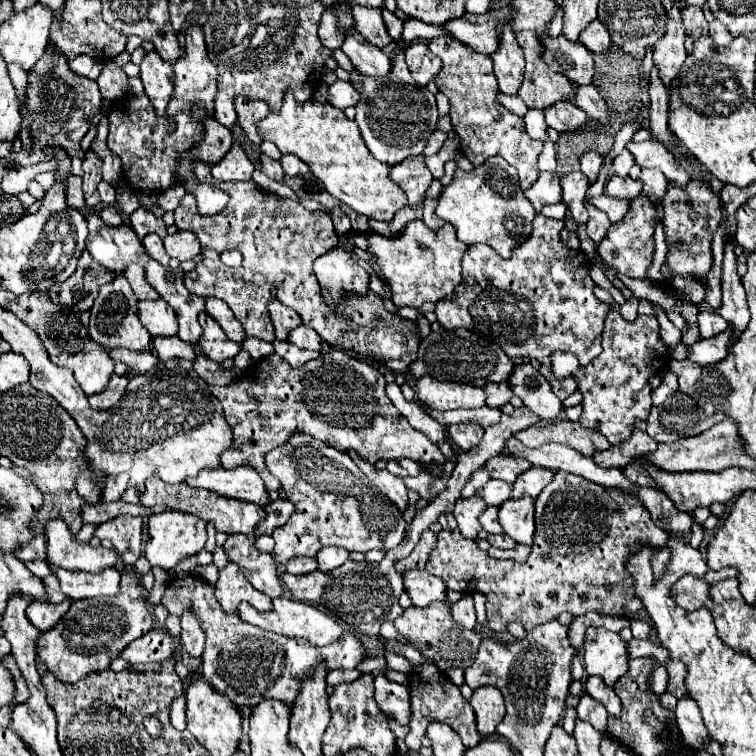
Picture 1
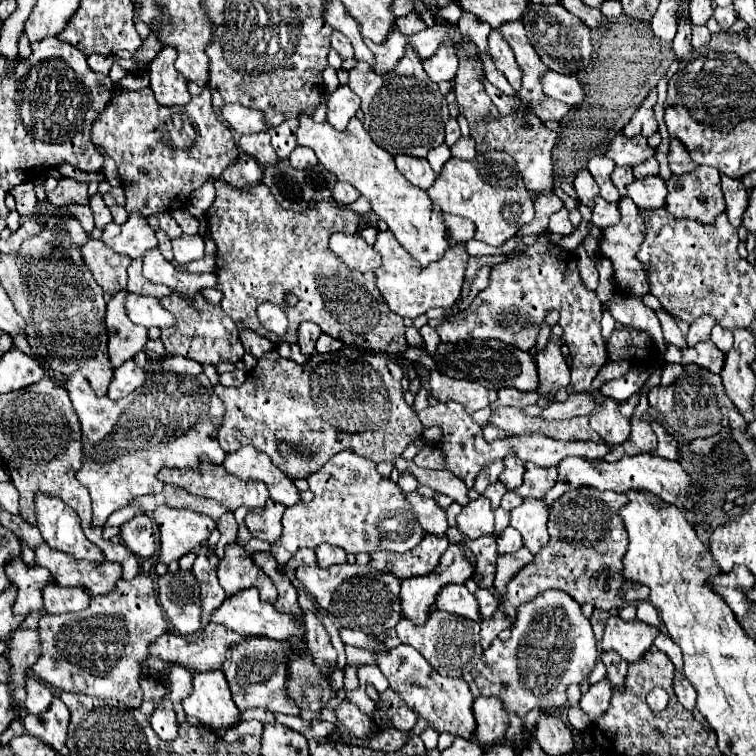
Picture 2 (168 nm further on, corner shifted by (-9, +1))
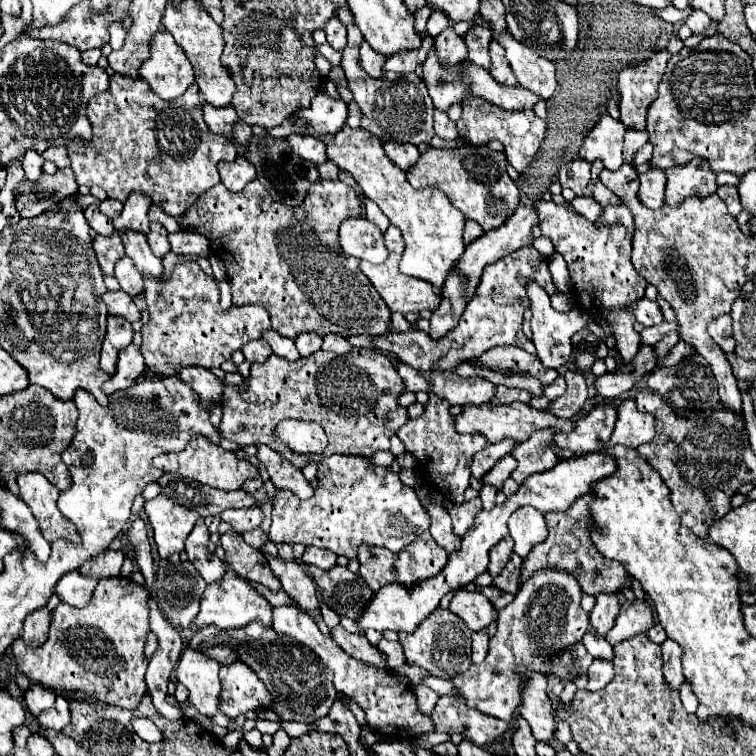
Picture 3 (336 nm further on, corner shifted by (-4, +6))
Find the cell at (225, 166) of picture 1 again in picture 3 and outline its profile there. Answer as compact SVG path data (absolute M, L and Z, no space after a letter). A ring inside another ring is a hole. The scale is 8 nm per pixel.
M237 157L233 163L221 161L217 167L219 167L221 183L233 193L241 191L249 181L255 179L255 169L245 157Z

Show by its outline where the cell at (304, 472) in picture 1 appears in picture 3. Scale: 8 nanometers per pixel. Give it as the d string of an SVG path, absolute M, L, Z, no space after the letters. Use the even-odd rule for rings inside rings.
M329 455L319 463L317 469L317 481L319 487L315 489L315 495L307 501L299 501L289 491L277 490L271 513L272 523L269 531L269 541L275 545L281 543L301 543L301 545L315 545L323 549L331 549L337 555L345 555L347 559L353 559L357 555L357 547L361 543L365 545L381 545L391 549L393 553L401 551L405 545L413 541L413 537L419 537L423 531L429 529L429 515L421 507L415 491L401 483L399 473L395 473L391 467L373 465L369 457L361 455Z

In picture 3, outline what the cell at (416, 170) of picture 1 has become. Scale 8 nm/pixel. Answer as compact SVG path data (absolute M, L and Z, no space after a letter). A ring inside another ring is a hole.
M385 145L385 153L403 171L409 171L411 167L415 167L421 157L421 153L415 145Z

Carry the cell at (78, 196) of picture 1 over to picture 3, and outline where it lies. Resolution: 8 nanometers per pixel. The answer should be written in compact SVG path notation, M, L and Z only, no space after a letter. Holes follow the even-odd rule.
M71 167L59 169L55 175L43 173L39 181L25 181L17 195L17 211L21 217L37 217L55 203L77 193L77 181Z

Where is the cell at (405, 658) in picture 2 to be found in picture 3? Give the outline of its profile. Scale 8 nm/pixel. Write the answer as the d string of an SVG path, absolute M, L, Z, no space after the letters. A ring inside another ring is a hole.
M341 625L331 629L331 635L333 635L333 641L341 645L341 649L345 649L345 653L349 653L351 657L357 657L359 661L375 667L387 667L387 657L379 651L379 647L371 645L365 635L347 633Z

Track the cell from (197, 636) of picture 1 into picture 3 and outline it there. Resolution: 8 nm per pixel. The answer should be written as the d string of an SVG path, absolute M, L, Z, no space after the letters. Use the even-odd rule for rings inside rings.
M199 519L193 527L193 533L189 533L185 551L189 555L189 561L195 565L207 585L219 583L223 579L225 569L221 565L221 559L209 551L209 529L203 519Z

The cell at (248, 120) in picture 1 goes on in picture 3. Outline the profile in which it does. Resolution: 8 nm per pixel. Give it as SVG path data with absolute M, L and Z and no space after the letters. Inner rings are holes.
M205 103L203 105L203 113L205 113L205 123L209 125L209 129L217 135L225 135L231 137L235 123L239 121L237 111L233 109L233 105L225 105L225 107L215 107Z

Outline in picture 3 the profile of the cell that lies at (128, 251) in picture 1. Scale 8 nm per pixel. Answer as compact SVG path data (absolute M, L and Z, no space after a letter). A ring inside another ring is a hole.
M133 193L133 197L129 197L125 201L121 217L117 217L113 221L115 231L123 233L125 229L133 229L137 233L147 235L149 233L149 219L147 219L149 205L151 205L151 201L143 193Z

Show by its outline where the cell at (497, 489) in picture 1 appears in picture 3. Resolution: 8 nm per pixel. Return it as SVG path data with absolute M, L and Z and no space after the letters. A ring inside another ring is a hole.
M483 485L483 489L479 491L481 493L481 501L483 501L483 509L489 511L495 507L495 495L497 495L497 489L493 485Z

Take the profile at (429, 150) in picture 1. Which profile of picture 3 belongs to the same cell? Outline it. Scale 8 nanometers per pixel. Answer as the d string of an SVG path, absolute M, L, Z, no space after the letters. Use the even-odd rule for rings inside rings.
M437 111L435 113L435 133L445 139L445 141L451 141L451 139L457 139L459 133L455 129L455 123L447 117L445 111Z

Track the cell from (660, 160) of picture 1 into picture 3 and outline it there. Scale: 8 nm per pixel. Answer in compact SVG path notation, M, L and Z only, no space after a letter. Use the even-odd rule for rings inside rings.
M611 115L599 117L597 125L591 129L581 147L581 159L585 161L603 159L607 169L611 171L619 169L623 165L621 157L623 137L625 137L625 125L621 121L613 119Z

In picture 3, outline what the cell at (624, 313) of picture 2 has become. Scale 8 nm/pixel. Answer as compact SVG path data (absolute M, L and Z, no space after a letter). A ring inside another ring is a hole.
M647 297L635 301L633 305L629 305L629 311L633 313L633 317L643 325L643 327L653 327L653 325L661 325L663 323L663 315L659 311L657 301L649 301Z

